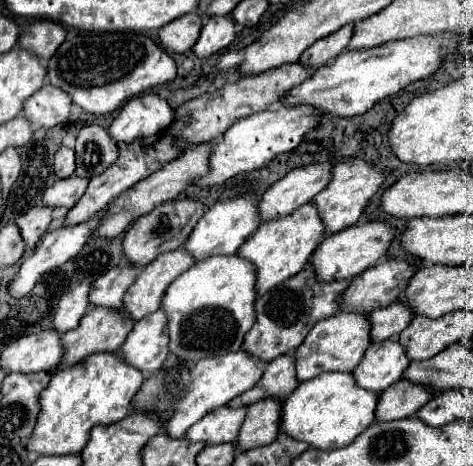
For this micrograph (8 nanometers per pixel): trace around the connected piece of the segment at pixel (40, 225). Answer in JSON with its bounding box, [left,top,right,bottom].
[16,205,52,249]

